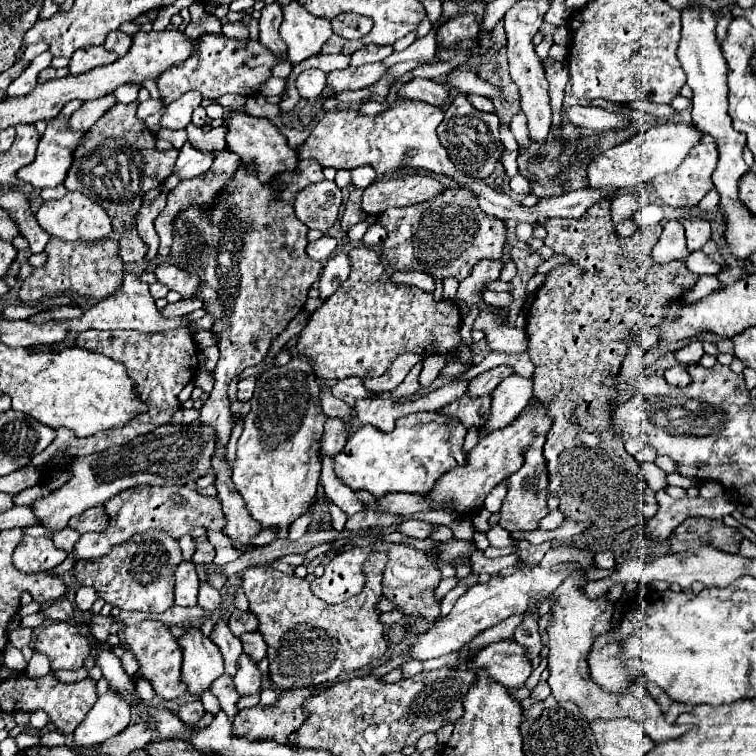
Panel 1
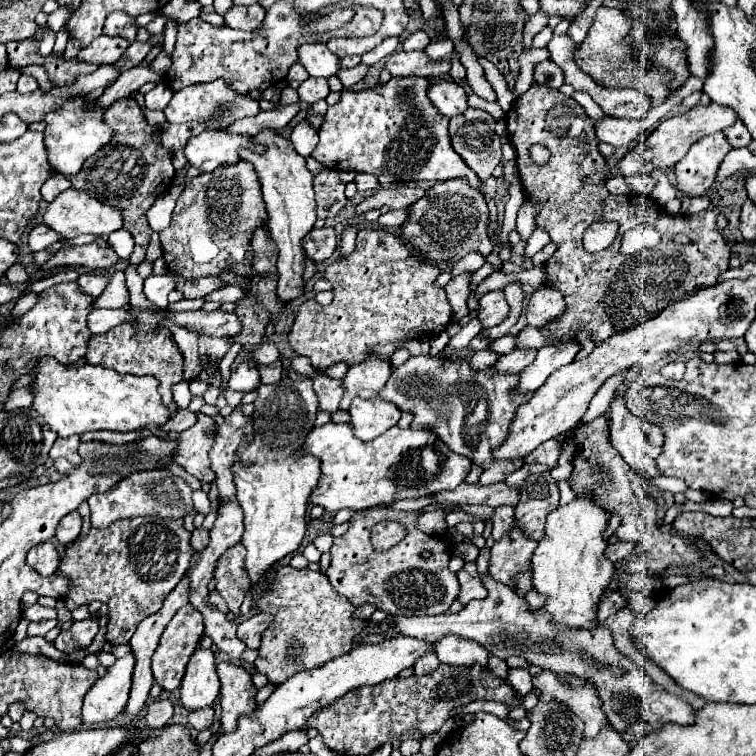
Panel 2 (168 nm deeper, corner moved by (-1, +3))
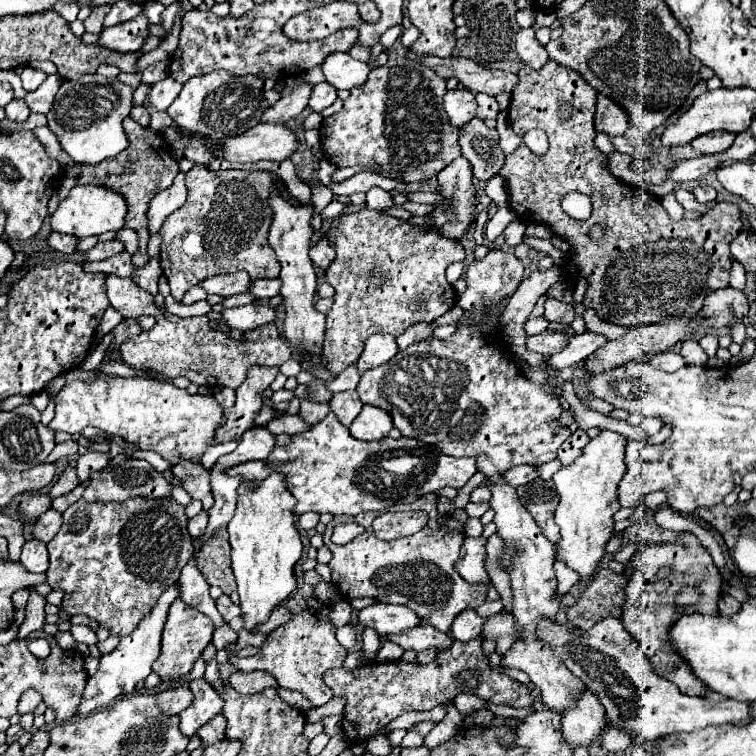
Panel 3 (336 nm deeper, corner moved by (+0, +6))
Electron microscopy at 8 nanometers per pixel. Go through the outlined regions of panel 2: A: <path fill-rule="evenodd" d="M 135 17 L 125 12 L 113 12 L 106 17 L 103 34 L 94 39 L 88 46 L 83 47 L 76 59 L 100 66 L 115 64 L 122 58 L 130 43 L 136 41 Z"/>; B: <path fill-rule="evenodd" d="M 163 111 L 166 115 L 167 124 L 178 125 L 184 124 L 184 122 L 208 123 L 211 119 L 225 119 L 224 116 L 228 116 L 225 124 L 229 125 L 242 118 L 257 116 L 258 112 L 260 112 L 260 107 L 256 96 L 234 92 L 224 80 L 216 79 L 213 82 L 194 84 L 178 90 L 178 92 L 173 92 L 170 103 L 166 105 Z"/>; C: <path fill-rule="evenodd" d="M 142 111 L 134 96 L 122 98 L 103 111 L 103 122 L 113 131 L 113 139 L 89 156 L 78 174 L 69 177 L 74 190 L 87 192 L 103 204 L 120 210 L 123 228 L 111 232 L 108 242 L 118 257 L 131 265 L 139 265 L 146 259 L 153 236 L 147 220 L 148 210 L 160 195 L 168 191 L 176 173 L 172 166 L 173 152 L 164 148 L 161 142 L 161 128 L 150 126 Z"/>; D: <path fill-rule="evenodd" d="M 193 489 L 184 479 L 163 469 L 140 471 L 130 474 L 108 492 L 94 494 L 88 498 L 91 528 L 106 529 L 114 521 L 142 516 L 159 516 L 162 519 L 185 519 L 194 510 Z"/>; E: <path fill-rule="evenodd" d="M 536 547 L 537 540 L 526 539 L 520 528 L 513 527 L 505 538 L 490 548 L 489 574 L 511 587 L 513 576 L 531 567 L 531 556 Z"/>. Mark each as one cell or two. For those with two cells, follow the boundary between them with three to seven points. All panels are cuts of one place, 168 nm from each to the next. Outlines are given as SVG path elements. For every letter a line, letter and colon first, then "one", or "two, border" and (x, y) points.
A: two, border (103, 34), (120, 36), (129, 43)
B: one
C: two, border (122, 228), (134, 240), (129, 260)
D: one
E: one

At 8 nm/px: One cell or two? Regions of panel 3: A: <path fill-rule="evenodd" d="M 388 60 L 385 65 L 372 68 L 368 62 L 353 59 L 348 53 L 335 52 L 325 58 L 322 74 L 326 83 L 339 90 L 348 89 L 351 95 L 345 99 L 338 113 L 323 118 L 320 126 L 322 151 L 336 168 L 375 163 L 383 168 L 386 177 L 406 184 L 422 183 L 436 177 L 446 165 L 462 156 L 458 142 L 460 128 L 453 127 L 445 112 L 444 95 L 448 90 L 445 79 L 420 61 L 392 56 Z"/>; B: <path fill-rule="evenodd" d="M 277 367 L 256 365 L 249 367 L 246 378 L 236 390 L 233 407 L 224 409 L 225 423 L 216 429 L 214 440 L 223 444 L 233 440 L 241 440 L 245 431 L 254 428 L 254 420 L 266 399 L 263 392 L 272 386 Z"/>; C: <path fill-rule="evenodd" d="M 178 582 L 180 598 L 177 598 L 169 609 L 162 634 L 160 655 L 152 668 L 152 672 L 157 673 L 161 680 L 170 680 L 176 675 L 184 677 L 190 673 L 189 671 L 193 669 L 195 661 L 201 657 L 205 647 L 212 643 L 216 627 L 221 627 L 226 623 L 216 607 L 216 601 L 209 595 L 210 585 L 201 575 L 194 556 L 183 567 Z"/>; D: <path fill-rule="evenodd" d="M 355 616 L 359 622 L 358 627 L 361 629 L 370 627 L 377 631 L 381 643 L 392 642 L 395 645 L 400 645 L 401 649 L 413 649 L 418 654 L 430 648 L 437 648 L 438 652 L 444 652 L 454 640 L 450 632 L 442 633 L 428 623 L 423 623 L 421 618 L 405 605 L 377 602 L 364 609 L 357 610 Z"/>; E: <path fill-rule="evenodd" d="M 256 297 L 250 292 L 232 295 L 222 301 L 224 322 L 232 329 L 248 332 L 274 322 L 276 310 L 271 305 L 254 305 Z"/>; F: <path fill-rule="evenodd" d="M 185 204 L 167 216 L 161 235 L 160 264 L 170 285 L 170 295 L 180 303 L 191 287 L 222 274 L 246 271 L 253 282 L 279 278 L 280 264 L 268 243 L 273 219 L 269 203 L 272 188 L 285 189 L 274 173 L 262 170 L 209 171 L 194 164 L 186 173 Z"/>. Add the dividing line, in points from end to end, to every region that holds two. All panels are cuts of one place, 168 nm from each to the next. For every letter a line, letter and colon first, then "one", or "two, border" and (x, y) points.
A: two, border (372, 68), (365, 82), (350, 90)
B: one
C: two, border (180, 597), (190, 606), (203, 612), (215, 627)
D: two, border (423, 623), (395, 634), (379, 634)
E: two, border (252, 304), (248, 303), (225, 308)
F: one

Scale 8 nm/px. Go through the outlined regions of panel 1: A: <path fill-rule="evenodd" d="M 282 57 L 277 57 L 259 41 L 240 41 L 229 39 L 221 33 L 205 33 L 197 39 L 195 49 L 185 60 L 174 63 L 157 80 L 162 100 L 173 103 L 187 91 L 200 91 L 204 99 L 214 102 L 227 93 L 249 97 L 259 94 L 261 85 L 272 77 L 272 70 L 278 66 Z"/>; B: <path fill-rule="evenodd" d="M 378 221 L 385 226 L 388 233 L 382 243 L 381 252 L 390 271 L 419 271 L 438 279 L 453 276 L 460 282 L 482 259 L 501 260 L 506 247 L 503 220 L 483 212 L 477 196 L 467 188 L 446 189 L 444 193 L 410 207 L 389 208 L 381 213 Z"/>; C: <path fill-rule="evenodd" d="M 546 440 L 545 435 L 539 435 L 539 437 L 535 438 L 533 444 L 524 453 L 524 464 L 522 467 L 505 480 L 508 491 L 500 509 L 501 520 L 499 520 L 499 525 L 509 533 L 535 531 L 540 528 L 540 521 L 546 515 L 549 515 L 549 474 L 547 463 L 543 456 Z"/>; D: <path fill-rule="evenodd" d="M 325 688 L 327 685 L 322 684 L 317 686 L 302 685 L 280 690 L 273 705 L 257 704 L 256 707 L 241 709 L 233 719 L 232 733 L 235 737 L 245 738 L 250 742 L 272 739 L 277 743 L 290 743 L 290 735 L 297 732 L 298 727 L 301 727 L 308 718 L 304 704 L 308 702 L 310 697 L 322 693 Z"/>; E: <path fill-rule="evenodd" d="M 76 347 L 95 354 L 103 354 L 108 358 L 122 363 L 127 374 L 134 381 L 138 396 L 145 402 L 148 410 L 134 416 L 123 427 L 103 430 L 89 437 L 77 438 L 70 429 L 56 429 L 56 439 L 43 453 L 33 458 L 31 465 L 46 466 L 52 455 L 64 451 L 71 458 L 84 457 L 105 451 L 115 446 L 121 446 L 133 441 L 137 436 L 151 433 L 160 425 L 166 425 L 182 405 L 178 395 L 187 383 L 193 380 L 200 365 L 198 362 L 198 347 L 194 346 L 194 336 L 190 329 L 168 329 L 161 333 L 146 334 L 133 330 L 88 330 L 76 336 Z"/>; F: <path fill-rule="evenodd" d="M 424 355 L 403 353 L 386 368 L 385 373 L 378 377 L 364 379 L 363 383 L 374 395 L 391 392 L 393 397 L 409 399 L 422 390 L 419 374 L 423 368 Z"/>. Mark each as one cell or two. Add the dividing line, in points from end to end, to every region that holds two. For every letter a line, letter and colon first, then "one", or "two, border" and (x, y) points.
A: one
B: one
C: one
D: one
E: one
F: two, border (422, 362), (418, 361), (391, 392)

